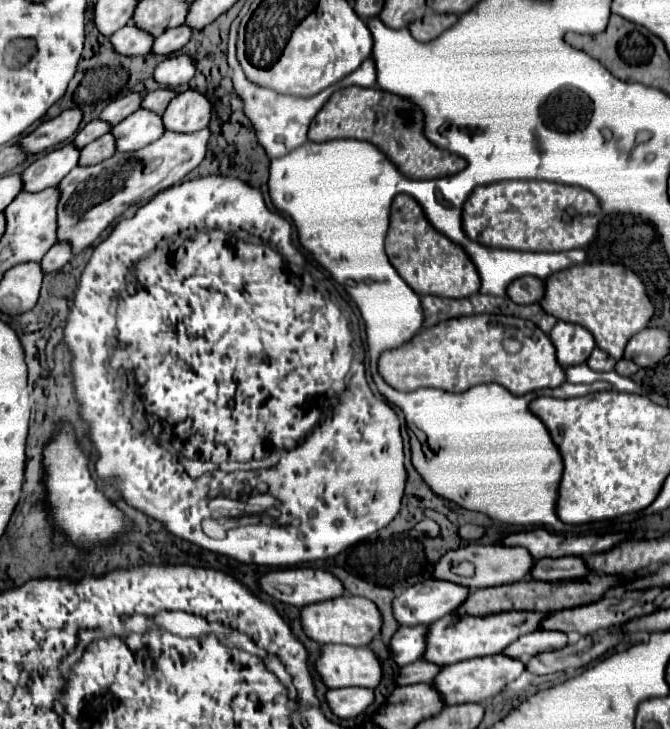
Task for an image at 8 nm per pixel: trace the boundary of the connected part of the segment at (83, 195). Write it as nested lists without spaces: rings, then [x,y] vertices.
[[[209,128],[197,130],[193,134],[165,132],[159,140],[147,144],[137,152],[115,152],[111,158],[95,166],[77,166],[61,182],[61,200],[57,206],[59,214],[59,242],[71,242],[73,254],[87,248],[115,218],[119,218],[125,208],[133,204],[145,204],[157,192],[179,184],[191,170],[195,170],[207,152],[207,142],[211,138]]]

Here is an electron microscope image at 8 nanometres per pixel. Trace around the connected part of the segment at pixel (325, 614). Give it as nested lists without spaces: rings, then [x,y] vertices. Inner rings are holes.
[[[345,594],[335,600],[309,604],[301,610],[301,622],[305,634],[319,644],[347,644],[347,646],[369,646],[381,634],[381,612],[379,608],[361,596]]]

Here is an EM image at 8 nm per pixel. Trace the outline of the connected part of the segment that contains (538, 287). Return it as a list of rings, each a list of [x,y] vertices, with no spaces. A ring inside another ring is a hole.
[[[521,276],[513,280],[507,288],[507,296],[515,304],[535,304],[545,294],[545,282],[535,276]]]

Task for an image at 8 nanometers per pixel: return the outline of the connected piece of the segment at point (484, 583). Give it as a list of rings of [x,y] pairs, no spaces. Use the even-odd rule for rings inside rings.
[[[469,544],[469,546],[459,548],[459,550],[449,550],[435,564],[433,576],[439,578],[439,580],[451,580],[451,582],[457,582],[457,584],[463,584],[463,586],[469,586],[469,588],[489,588],[489,586],[527,580],[527,578],[531,578],[529,568],[533,568],[533,556],[529,556],[529,552],[525,548],[511,548],[511,546],[503,546],[503,544],[493,544],[493,546]],[[463,560],[467,560],[467,562],[471,562],[475,566],[473,576],[459,576],[459,574],[453,572],[453,566],[457,566]]]

